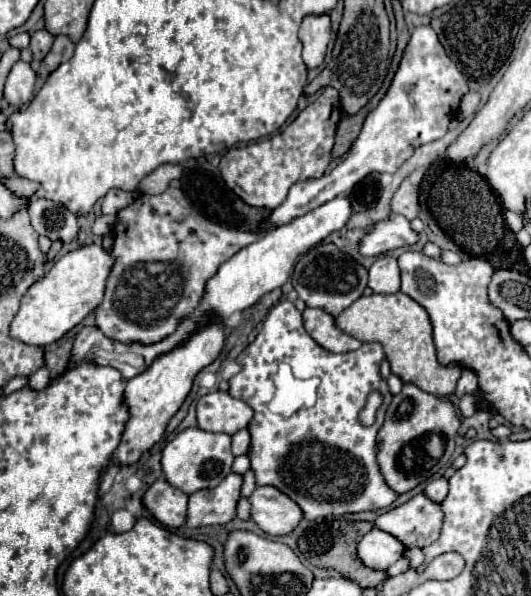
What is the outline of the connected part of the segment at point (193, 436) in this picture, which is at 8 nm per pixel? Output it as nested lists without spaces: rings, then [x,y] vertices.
[[[198,426],[182,430],[180,434],[176,434],[174,440],[166,444],[162,452],[164,478],[186,494],[192,494],[204,488],[214,488],[216,484],[220,484],[220,480],[224,480],[224,476],[232,472],[234,456],[232,456],[230,444],[232,444],[230,434],[212,434]]]

